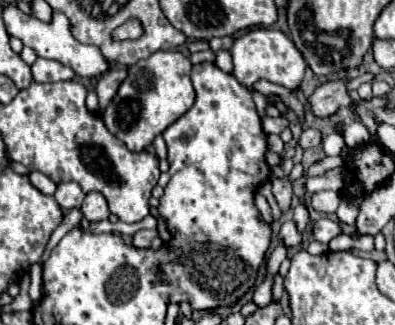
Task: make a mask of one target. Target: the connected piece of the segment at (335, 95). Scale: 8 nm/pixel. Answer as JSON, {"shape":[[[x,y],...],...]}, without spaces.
{"shape":[[[328,80],[322,86],[316,88],[316,92],[310,96],[312,106],[320,106],[320,116],[332,116],[340,106],[354,106],[354,100],[350,98],[346,90],[344,80]]]}

